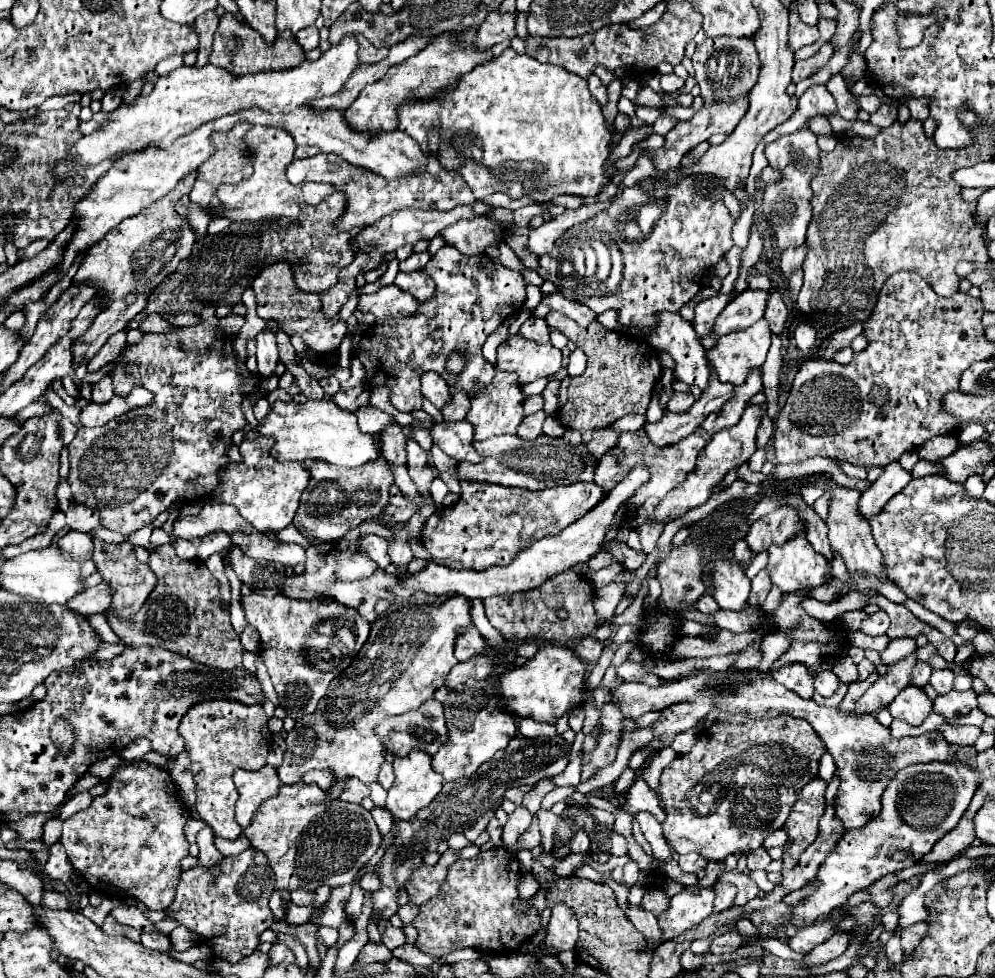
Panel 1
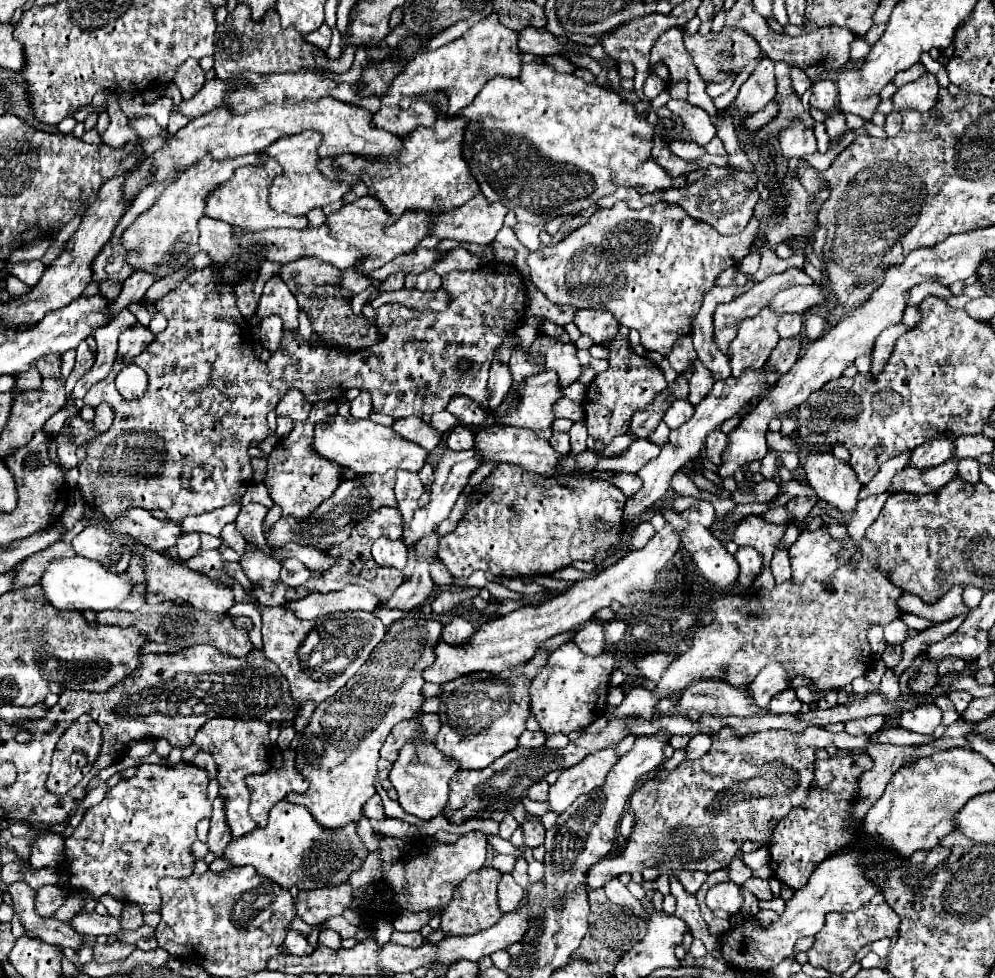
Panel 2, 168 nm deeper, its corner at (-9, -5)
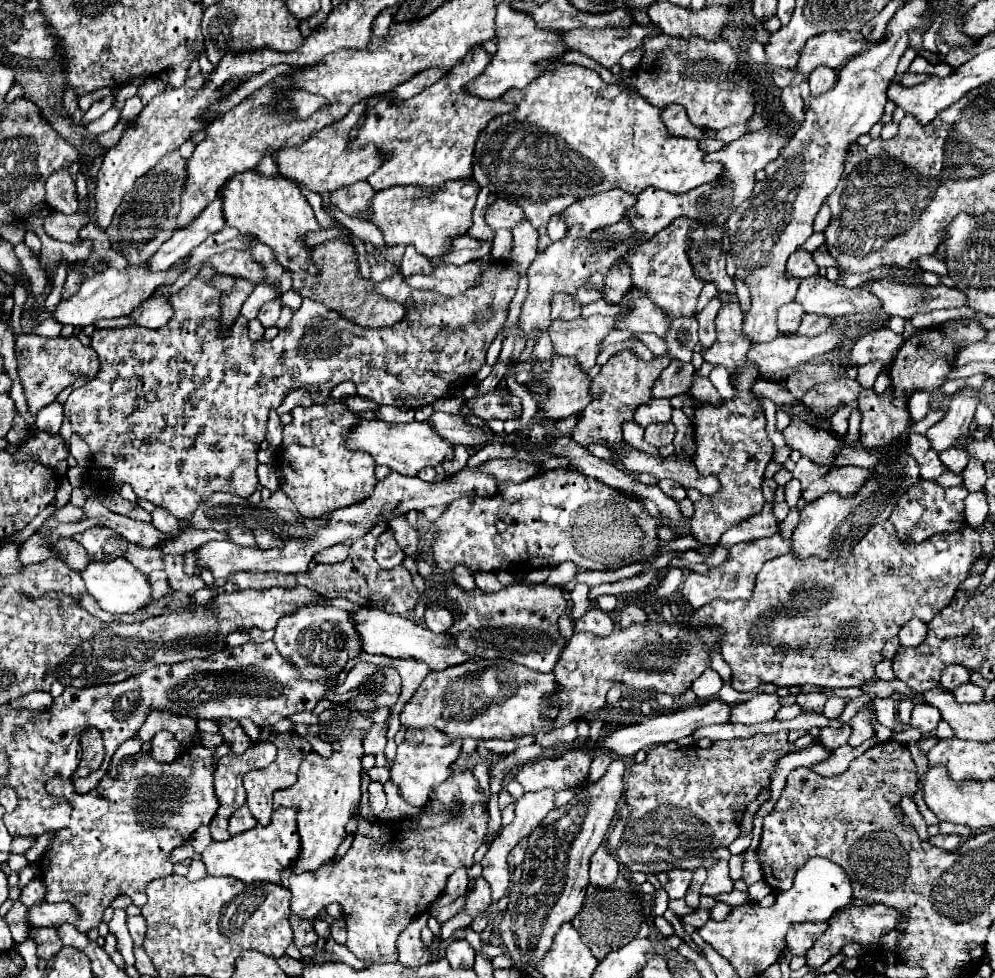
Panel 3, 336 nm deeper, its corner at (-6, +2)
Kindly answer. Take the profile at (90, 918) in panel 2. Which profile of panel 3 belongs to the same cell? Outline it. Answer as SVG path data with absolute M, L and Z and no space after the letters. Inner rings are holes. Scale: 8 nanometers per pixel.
M40 902L28 908L26 914L28 926L30 928L42 928L42 926L56 926L56 924L64 924L76 922L76 910L68 904L68 902L60 902L60 904L48 904L48 902Z

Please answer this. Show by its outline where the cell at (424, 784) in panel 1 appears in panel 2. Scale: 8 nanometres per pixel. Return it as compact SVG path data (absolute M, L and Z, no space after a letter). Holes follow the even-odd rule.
M403 745L397 761L389 773L389 781L399 793L399 805L405 813L415 815L421 821L429 821L443 811L449 801L449 781L459 771L459 763L455 759L447 759L437 751L435 745L427 747L411 747Z

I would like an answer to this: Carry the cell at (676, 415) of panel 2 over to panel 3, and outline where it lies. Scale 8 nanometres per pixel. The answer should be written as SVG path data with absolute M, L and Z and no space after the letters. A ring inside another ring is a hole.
M652 398L648 404L642 404L640 408L636 408L634 412L634 422L642 428L646 428L648 424L664 424L668 422L672 416L672 406L668 400L664 398Z

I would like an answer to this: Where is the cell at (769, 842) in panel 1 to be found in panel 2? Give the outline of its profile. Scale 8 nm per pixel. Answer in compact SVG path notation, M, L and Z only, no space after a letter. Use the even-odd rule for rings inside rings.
M759 847L759 849L753 851L753 853L745 853L743 861L755 871L755 869L759 869L759 867L771 863L771 853L769 853L767 847Z

